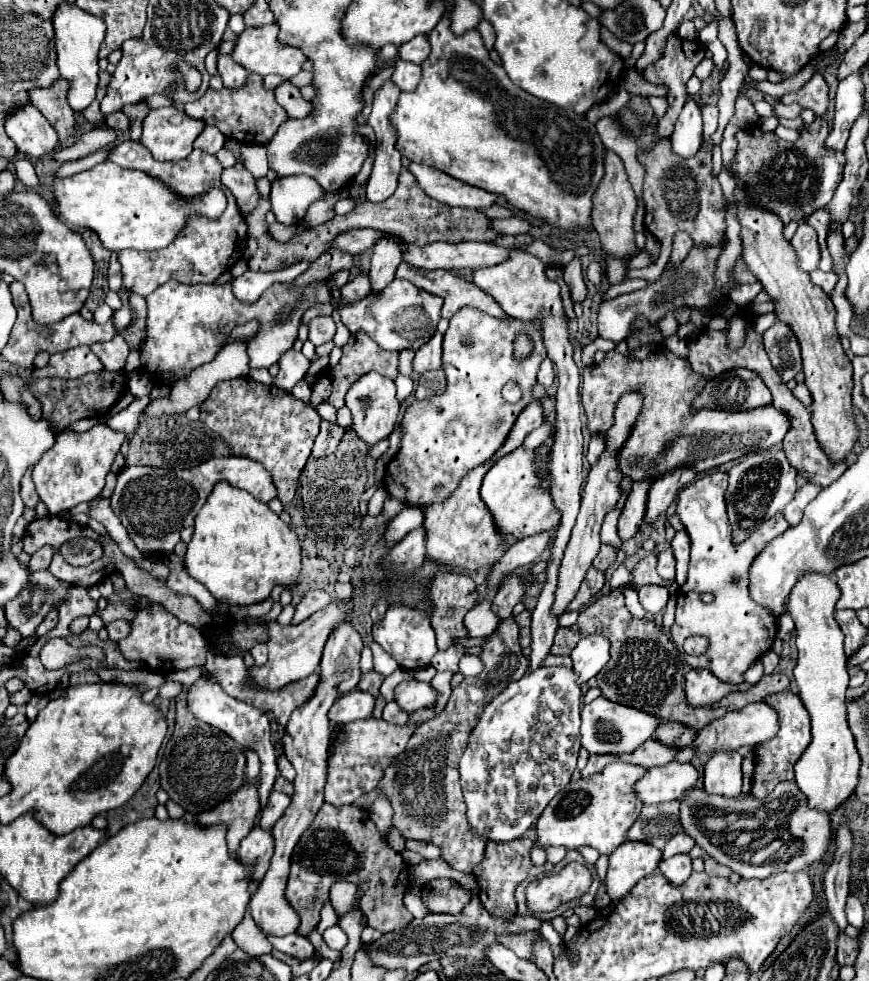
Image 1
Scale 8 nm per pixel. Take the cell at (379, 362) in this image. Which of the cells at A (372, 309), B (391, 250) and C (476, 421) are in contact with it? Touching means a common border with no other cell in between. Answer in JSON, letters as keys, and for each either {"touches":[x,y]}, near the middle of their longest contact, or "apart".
{"A":{"touches":[374,341]},"B":"apart","C":"apart"}

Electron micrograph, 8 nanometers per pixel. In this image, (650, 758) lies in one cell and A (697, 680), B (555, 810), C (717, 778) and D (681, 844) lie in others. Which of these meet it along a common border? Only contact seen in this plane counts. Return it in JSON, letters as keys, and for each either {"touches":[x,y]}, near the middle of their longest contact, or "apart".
{"A":"apart","B":{"touches":[632,764]},"C":"apart","D":"apart"}

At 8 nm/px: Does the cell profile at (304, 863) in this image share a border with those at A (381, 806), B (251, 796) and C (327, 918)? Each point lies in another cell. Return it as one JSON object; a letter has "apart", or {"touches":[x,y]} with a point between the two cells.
{"A":{"touches":[375,824]},"B":"apart","C":{"touches":[320,911]}}

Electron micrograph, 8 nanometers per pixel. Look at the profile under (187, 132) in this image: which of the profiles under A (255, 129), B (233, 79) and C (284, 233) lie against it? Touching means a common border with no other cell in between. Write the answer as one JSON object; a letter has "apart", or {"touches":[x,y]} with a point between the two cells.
{"A":{"touches":[191,116]},"B":"apart","C":"apart"}

